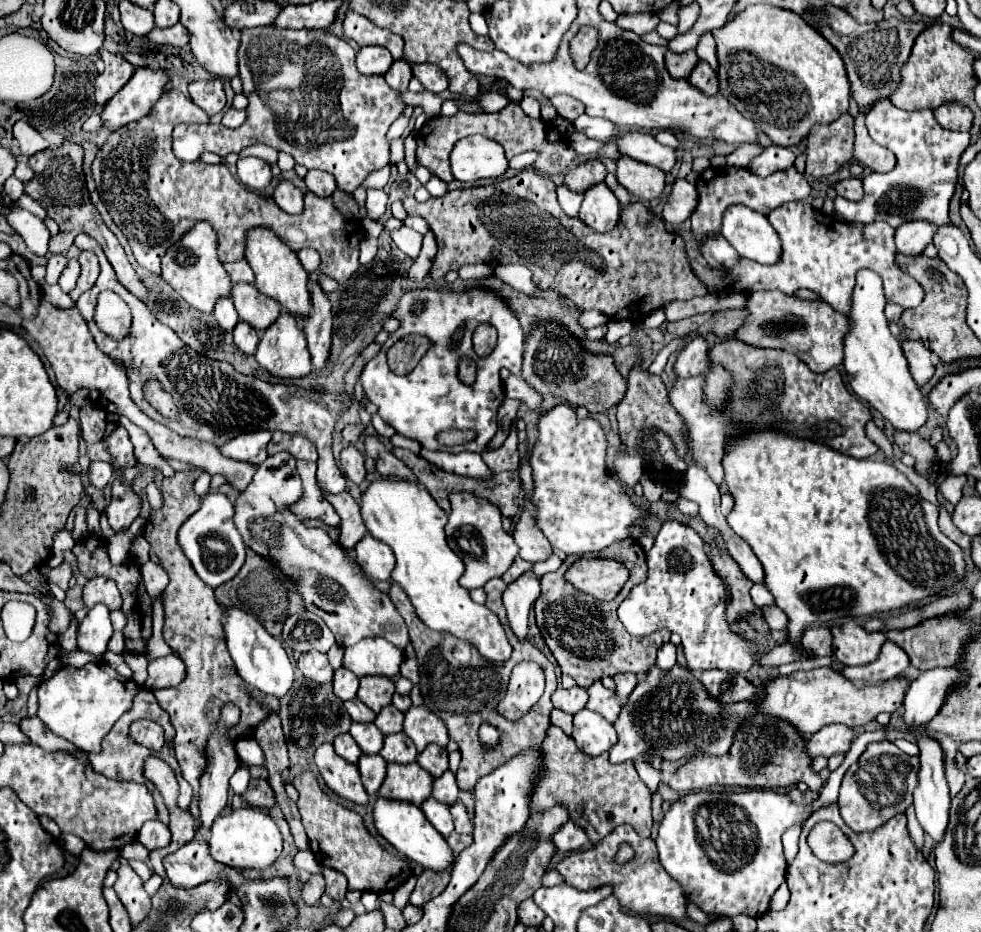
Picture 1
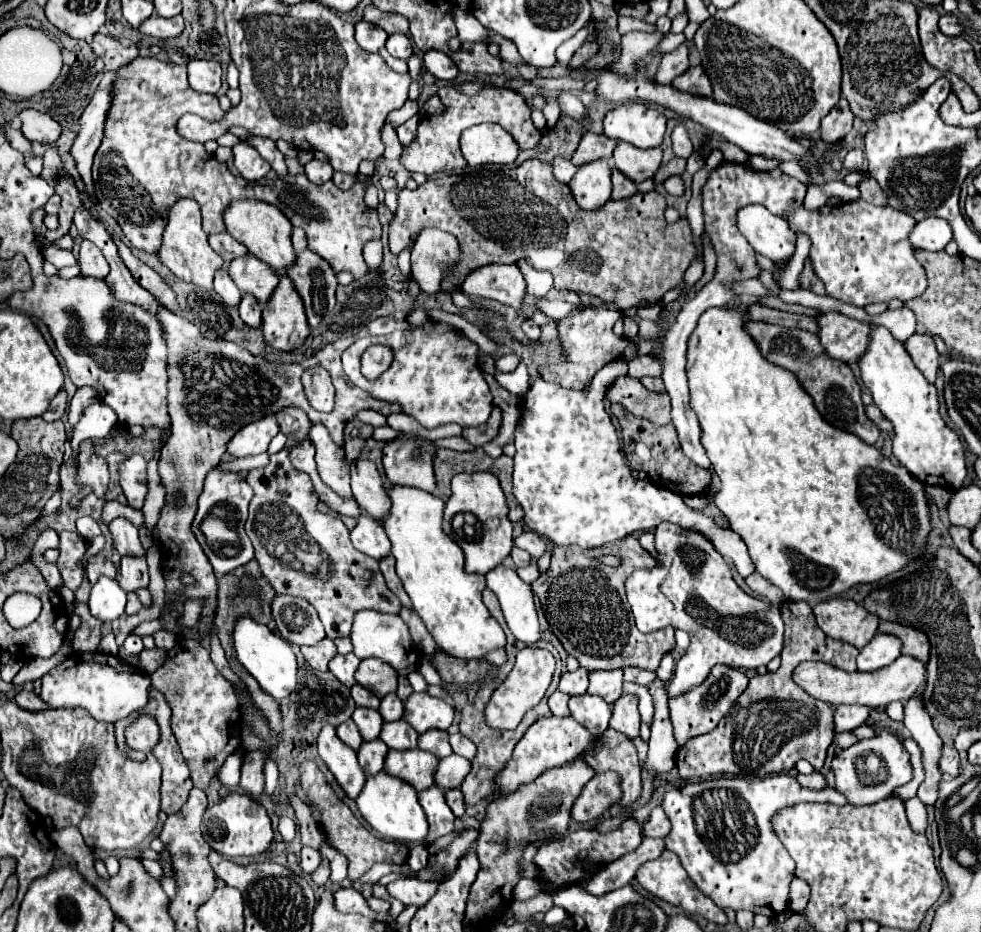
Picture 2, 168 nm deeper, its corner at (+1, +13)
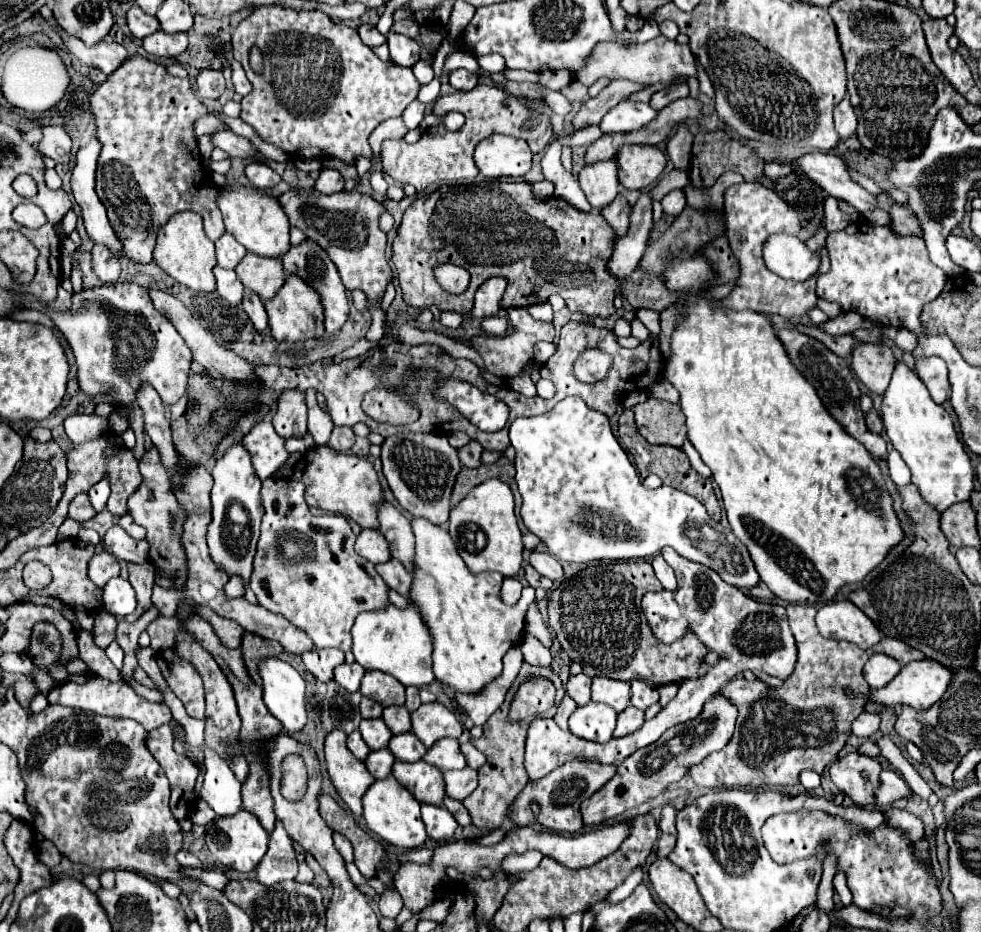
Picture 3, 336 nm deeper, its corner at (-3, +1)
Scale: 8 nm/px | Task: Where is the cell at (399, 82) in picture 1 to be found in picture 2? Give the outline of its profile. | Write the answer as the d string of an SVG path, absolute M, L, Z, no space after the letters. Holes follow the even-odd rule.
M390 35L386 41L386 49L398 59L408 59L412 55L412 43L408 35Z

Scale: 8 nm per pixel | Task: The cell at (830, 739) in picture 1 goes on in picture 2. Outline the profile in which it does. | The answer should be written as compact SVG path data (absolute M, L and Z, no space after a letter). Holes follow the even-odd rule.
M842 705L842 707L838 707L836 715L834 715L836 733L852 731L852 729L864 725L868 715L870 715L870 709L864 705Z

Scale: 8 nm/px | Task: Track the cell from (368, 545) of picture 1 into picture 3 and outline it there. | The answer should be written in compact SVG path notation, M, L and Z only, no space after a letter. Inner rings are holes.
M362 529L362 533L356 539L356 553L360 553L364 559L368 559L374 565L392 559L388 543L378 529Z

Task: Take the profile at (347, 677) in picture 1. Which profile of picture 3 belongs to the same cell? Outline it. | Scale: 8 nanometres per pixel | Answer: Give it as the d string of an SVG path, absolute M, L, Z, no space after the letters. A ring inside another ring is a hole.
M344 663L344 665L338 665L338 667L334 669L334 681L340 683L340 685L342 685L346 691L350 691L350 693L358 691L362 675L364 675L364 667L358 665L358 663L352 663L352 665Z

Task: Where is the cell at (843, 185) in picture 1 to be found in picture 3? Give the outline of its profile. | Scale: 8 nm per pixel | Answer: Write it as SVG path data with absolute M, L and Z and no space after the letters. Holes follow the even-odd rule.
M894 203L888 213L890 213L890 219L892 219L892 229L896 233L900 233L900 235L908 235L908 233L920 235L918 221L914 219L914 215L910 215L910 211L904 205Z

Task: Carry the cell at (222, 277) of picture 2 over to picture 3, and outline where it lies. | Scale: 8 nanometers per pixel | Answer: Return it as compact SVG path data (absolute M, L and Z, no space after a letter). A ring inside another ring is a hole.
M216 267L214 275L216 275L216 285L218 285L216 289L218 289L220 297L226 299L232 305L238 305L242 301L242 297L244 297L244 287L242 287L242 283L238 283L236 273Z

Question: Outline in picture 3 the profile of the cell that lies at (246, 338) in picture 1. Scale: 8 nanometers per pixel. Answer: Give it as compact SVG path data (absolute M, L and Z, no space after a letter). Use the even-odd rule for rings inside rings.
M248 291L242 299L242 307L244 311L248 313L250 321L254 323L254 329L260 333L260 331L266 331L268 327L268 315L264 311L264 303L258 299L258 295L254 295L252 291Z

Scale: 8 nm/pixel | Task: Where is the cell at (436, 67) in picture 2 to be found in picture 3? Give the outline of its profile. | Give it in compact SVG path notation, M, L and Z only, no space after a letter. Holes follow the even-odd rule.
M456 69L452 73L448 73L448 83L458 89L458 91L470 91L476 87L478 83L478 75L476 73L470 73L466 69Z

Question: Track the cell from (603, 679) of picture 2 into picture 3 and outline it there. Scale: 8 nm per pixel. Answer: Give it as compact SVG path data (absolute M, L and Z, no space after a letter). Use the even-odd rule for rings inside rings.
M596 677L592 681L592 701L610 705L616 713L624 711L630 701L630 683Z

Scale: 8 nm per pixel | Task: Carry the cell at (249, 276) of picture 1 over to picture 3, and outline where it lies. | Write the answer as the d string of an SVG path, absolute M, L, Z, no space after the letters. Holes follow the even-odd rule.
M224 233L216 241L216 257L218 257L218 267L222 269L234 269L246 255L246 249L228 233Z

